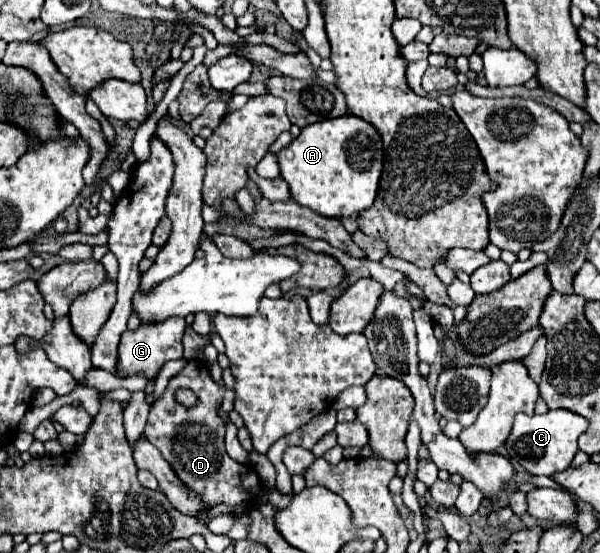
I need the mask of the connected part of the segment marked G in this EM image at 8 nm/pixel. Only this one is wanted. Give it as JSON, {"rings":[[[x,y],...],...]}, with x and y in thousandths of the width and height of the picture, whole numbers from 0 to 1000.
{"rings":[[[277,577],[270,584],[253,584],[243,591],[230,591],[227,599],[207,599],[200,624],[197,624],[197,656],[193,656],[193,682],[220,682],[237,675],[243,689],[257,689],[270,671],[273,656],[287,649],[303,649],[303,606],[310,584],[307,577]]]}

